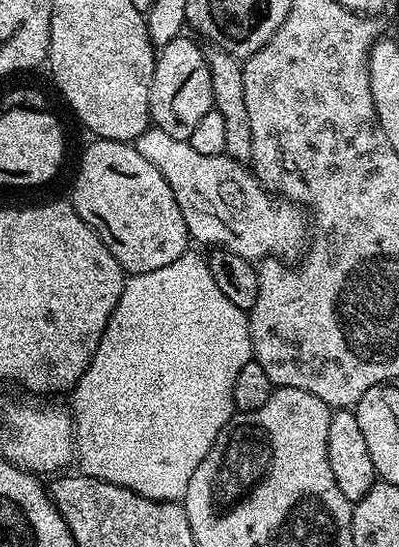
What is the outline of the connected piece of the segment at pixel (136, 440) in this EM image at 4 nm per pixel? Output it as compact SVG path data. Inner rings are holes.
M189 252L178 256L178 260L174 260L174 264L166 264L163 268L154 268L154 272L142 272L141 274L131 275L131 277L125 281L124 287L122 288L122 296L118 296L118 304L106 324L106 332L102 332L102 340L98 344L98 352L94 352L94 356L90 360L86 372L76 381L75 387L70 394L70 397L72 397L70 413L72 415L72 433L74 435L74 458L78 463L79 473L90 476L91 478L97 478L98 480L106 480L110 484L125 486L133 490L134 493L146 496L150 500L158 500L159 502L180 502L188 487L190 476L194 476L194 468L198 468L198 464L202 464L202 460L206 460L206 452L210 452L210 448L214 448L214 440L218 440L218 432L222 432L222 428L232 419L233 413L236 410L236 405L234 404L234 380L238 380L238 372L242 372L242 368L246 368L246 364L251 361L253 361L252 337L250 336L248 314L242 308L238 308L238 304L232 303L232 301L219 290L218 284L214 284L214 276L210 276L210 268L203 257L199 258L195 252Z

